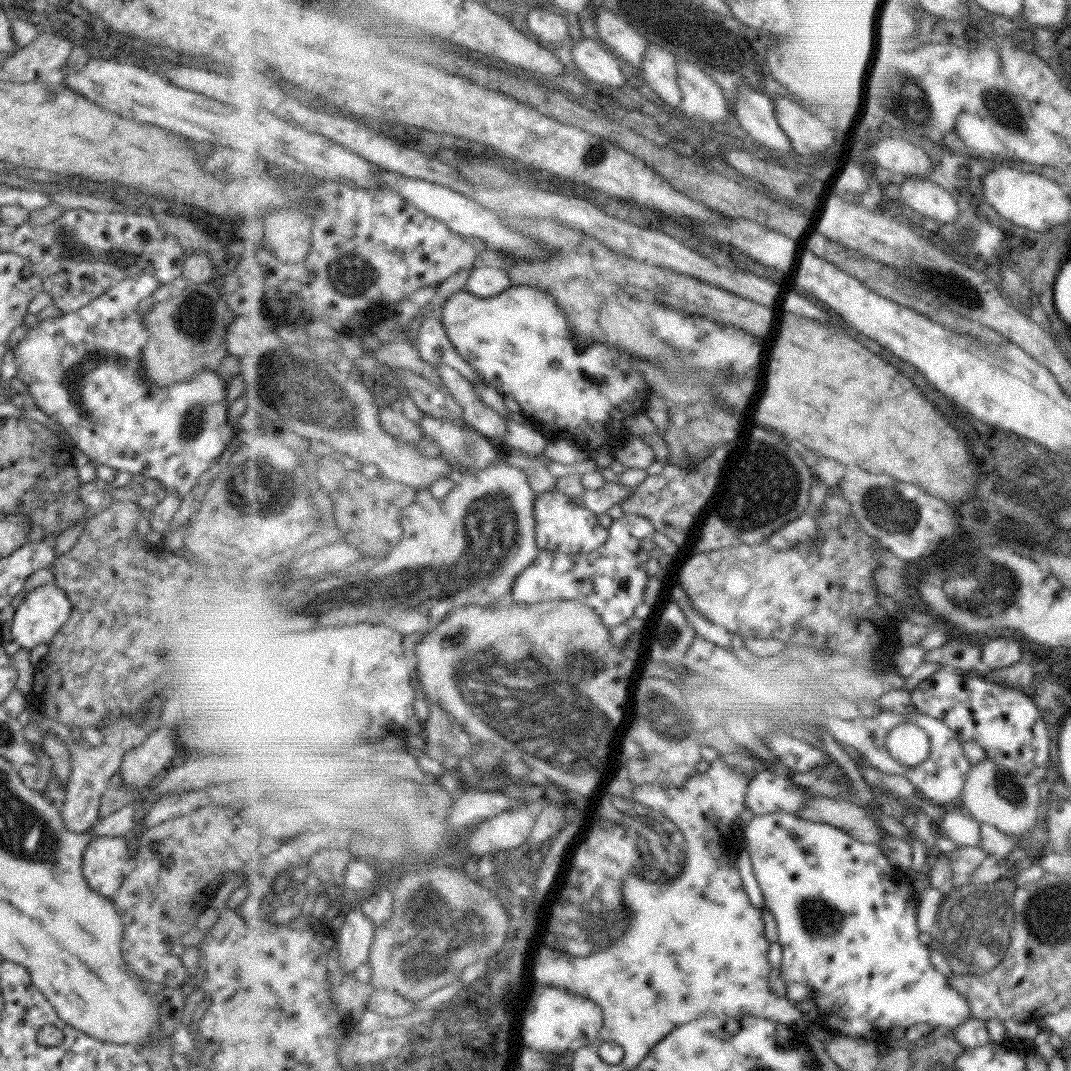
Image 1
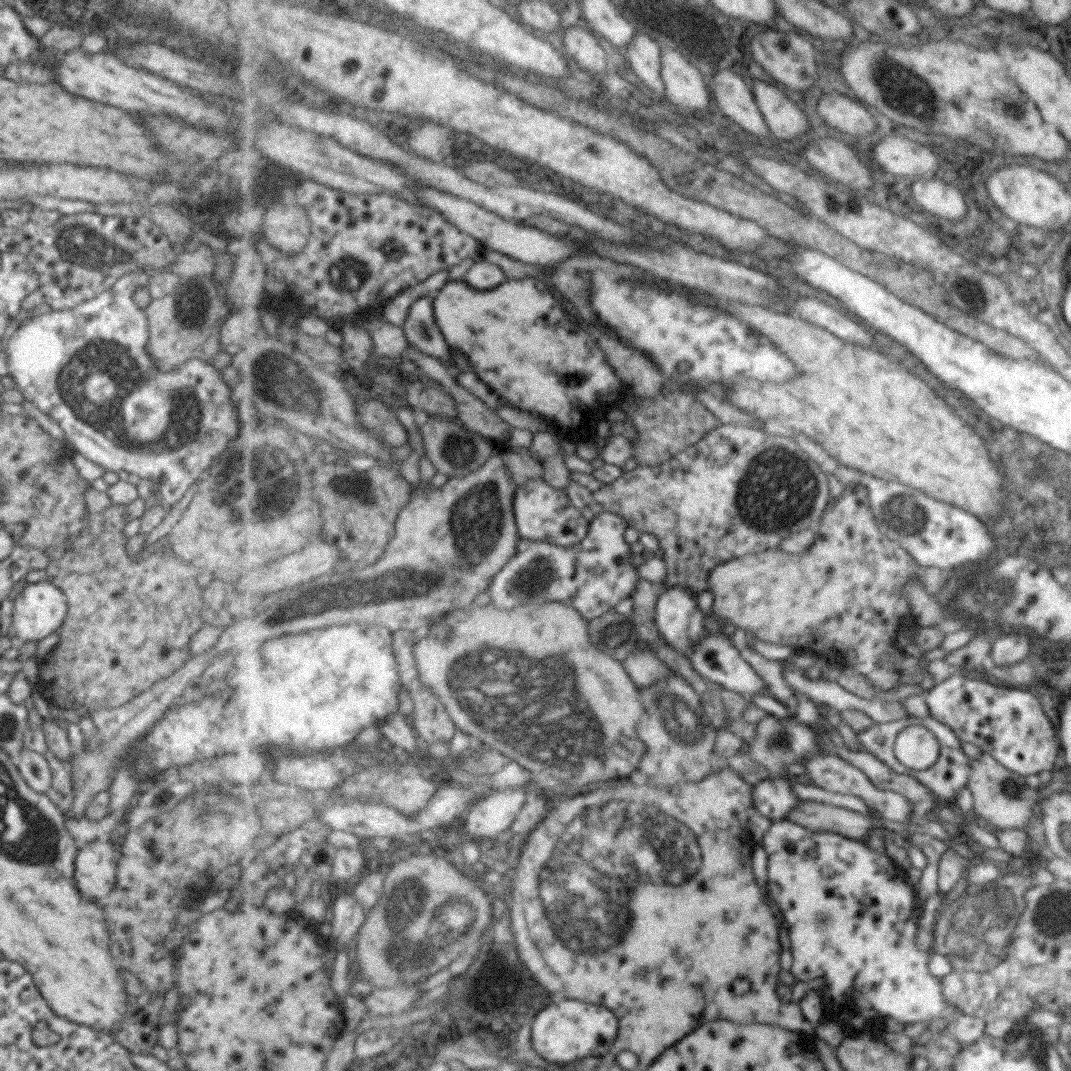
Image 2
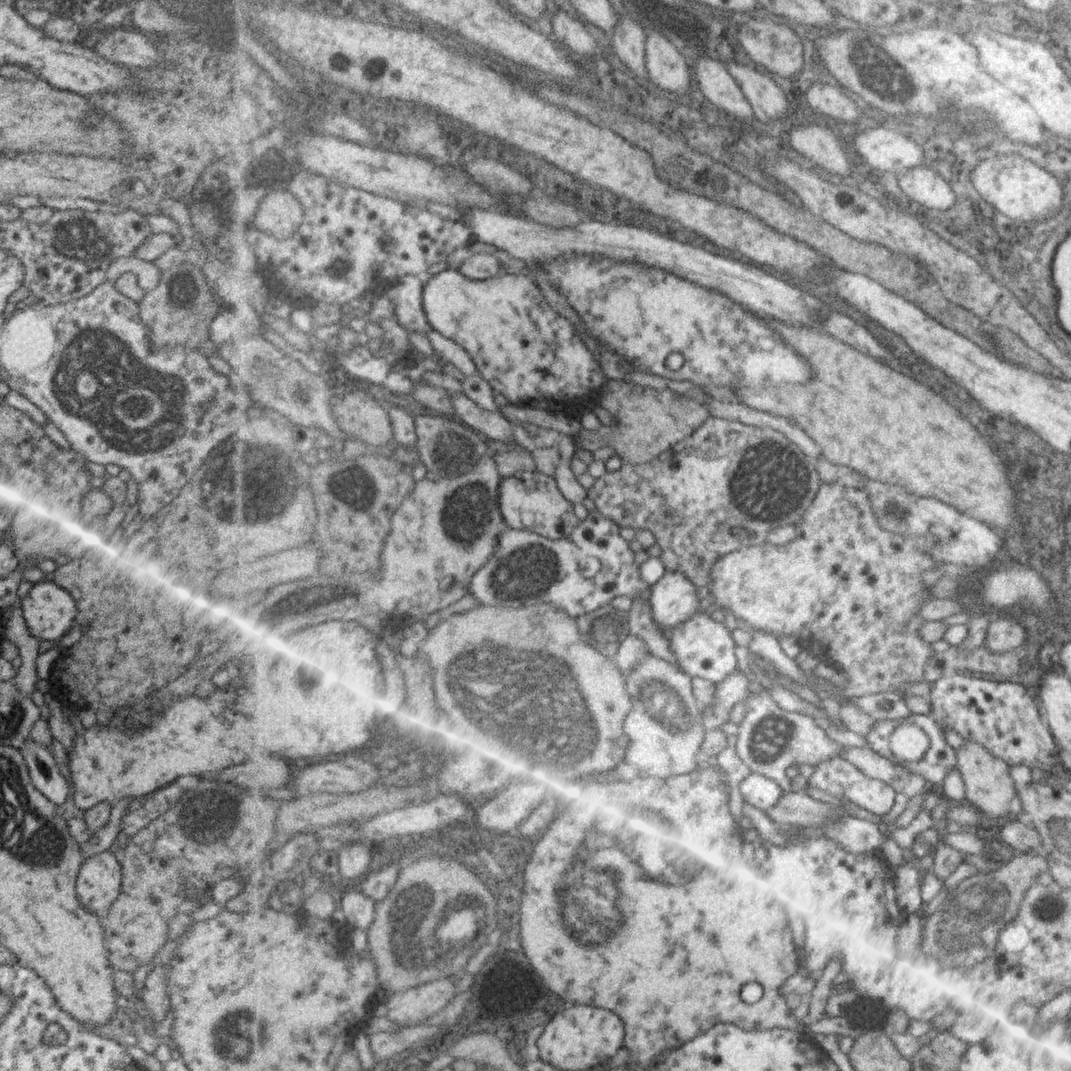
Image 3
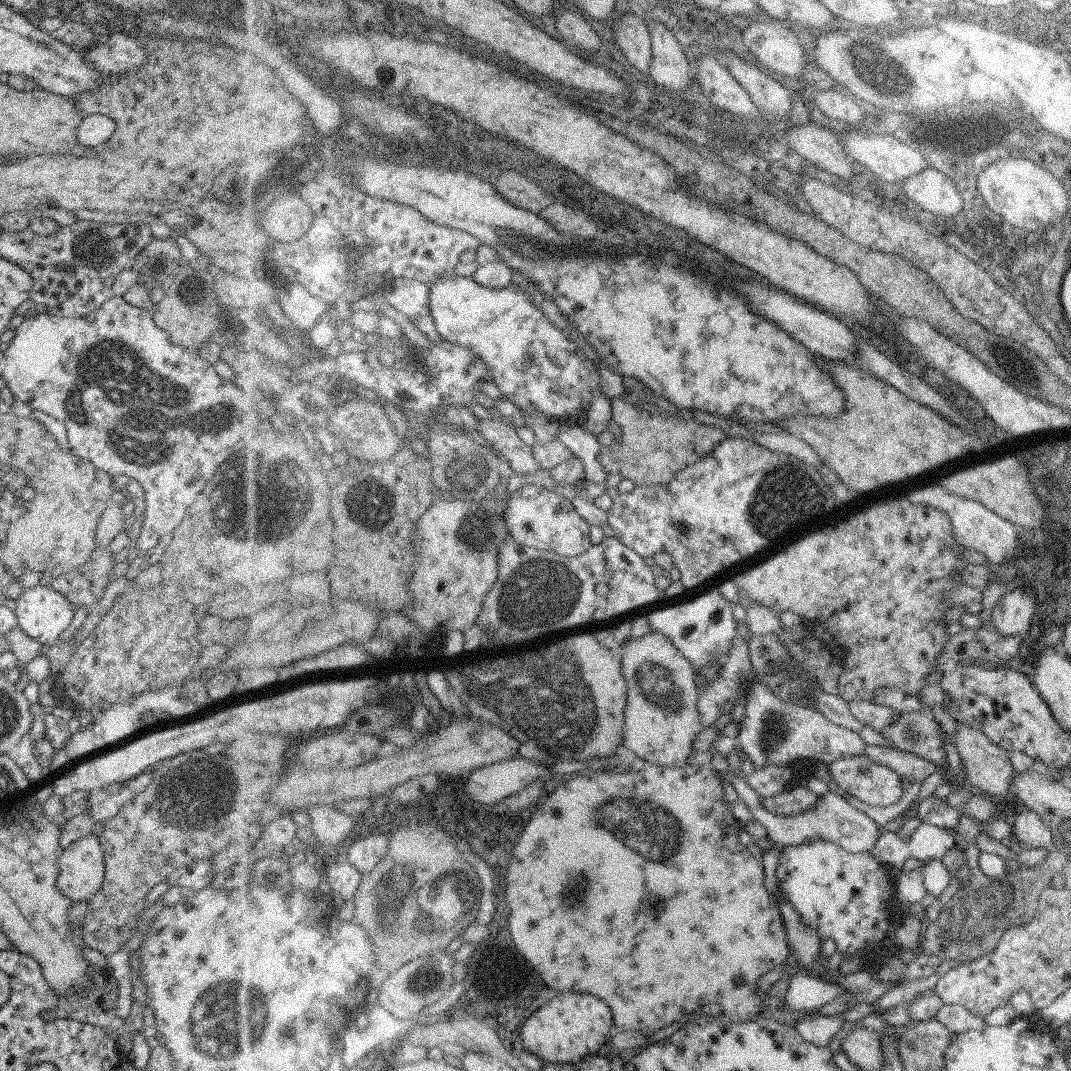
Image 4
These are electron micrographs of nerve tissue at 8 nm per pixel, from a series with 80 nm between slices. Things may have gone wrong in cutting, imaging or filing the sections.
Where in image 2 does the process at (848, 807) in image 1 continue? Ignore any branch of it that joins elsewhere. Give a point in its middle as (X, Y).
(818, 817)

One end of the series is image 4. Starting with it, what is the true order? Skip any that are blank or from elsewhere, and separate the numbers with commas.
4, 3, 2, 1

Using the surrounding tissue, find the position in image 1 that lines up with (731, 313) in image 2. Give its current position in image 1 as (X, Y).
(750, 320)

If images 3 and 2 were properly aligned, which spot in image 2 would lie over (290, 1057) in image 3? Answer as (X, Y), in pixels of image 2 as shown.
(282, 1053)

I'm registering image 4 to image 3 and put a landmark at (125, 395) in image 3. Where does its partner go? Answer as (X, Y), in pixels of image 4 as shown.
(136, 409)

